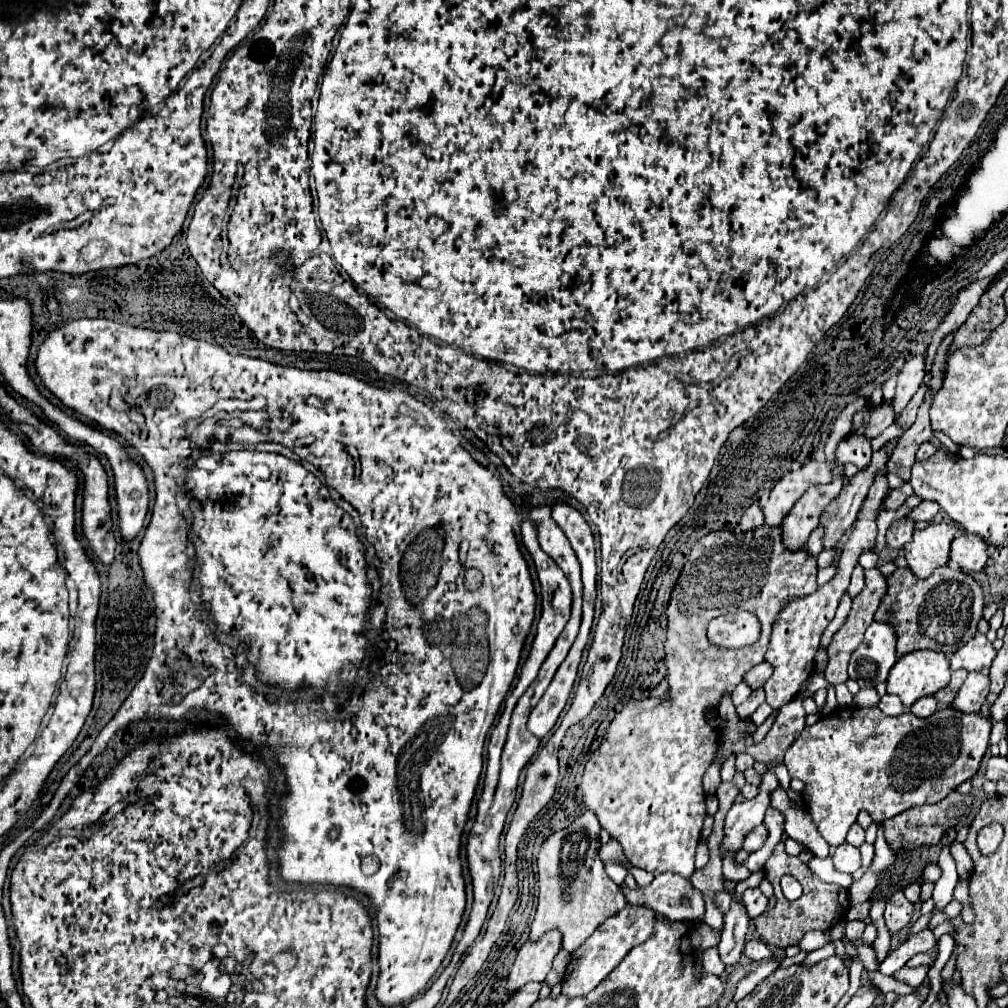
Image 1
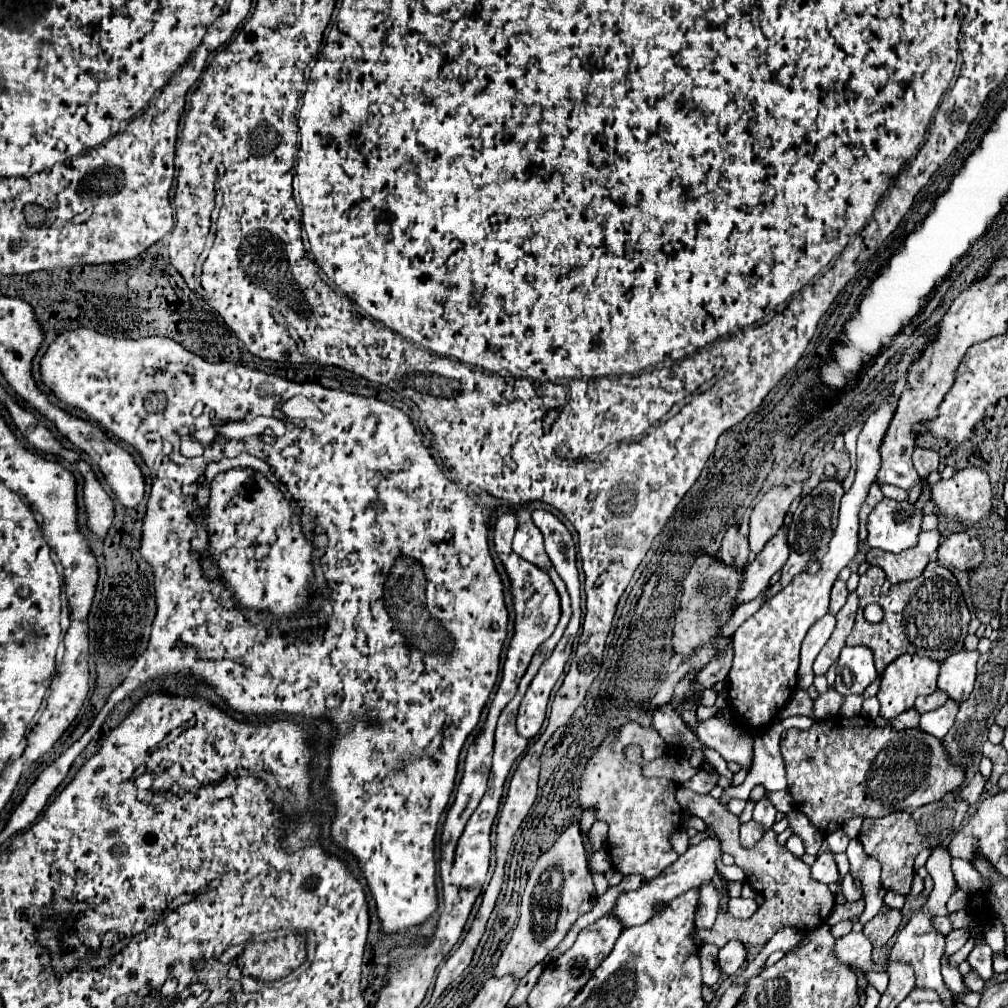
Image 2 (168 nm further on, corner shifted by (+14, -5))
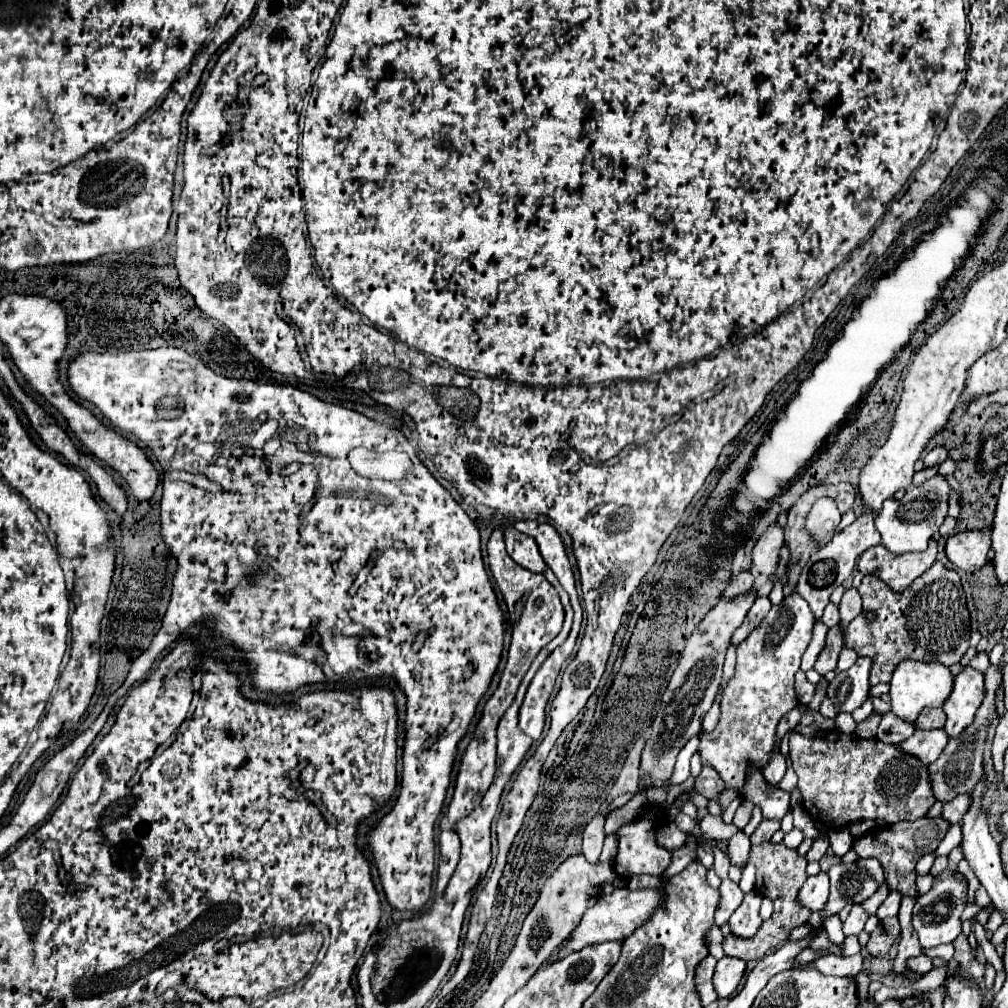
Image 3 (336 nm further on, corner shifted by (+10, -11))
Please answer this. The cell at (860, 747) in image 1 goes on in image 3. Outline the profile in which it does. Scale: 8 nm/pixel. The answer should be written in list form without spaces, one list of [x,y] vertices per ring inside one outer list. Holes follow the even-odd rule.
[[[800,731],[790,733],[790,759],[792,767],[798,775],[798,791],[802,795],[802,807],[812,817],[822,817],[828,821],[826,827],[842,829],[850,823],[872,819],[872,821],[916,821],[928,813],[928,809],[936,803],[932,793],[932,783],[928,775],[928,765],[922,765],[918,757],[910,757],[898,745],[886,745],[878,739],[862,739],[854,733],[828,731],[824,735],[806,737]]]

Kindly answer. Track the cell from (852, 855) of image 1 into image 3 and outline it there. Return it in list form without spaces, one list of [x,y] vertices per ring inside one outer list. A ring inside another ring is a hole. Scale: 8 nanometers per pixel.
[[[820,871],[814,877],[808,877],[804,887],[800,889],[800,899],[802,905],[806,905],[812,911],[818,911],[824,907],[830,895],[830,877],[826,871]]]

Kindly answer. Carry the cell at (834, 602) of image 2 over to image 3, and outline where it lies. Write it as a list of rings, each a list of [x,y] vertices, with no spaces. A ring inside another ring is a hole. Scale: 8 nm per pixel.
[[[828,603],[826,609],[824,609],[824,615],[822,615],[822,621],[828,625],[828,627],[834,627],[840,623],[840,611],[838,611],[838,605],[836,603]]]

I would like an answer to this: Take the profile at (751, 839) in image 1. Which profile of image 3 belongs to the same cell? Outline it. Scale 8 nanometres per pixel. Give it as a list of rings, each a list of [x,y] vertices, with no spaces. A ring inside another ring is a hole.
[[[762,819],[762,823],[758,825],[758,829],[750,835],[750,843],[758,845],[762,841],[770,841],[770,837],[780,829],[780,821],[766,821]]]

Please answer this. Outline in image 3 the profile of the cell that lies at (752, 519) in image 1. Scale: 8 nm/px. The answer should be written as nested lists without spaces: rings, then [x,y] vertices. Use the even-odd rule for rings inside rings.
[[[740,571],[740,573],[728,583],[728,587],[724,589],[724,597],[726,597],[726,599],[736,597],[738,593],[744,593],[744,591],[748,591],[748,589],[752,589],[752,587],[754,587],[754,575],[752,575],[752,571]]]

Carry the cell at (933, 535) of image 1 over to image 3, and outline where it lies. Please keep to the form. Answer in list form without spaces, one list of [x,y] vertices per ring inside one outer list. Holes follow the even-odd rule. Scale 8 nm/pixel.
[[[930,539],[928,549],[922,553],[904,553],[894,557],[886,553],[882,545],[870,547],[862,553],[858,561],[858,569],[864,575],[876,575],[882,579],[892,591],[904,591],[916,577],[926,573],[936,561],[936,541]]]

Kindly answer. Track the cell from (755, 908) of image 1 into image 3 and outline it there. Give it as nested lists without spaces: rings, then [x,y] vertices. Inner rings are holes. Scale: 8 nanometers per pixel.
[[[750,891],[748,895],[744,895],[742,905],[732,913],[728,923],[738,937],[754,937],[754,933],[762,925],[762,919],[758,915],[760,903],[762,903],[762,897],[756,891]]]

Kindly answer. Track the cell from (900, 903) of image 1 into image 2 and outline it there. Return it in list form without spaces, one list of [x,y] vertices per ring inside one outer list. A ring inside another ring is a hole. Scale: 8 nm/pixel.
[[[884,905],[878,911],[878,915],[864,925],[864,935],[870,939],[874,947],[884,947],[890,941],[890,937],[898,931],[900,923],[902,923],[902,913],[898,909],[890,909]]]

